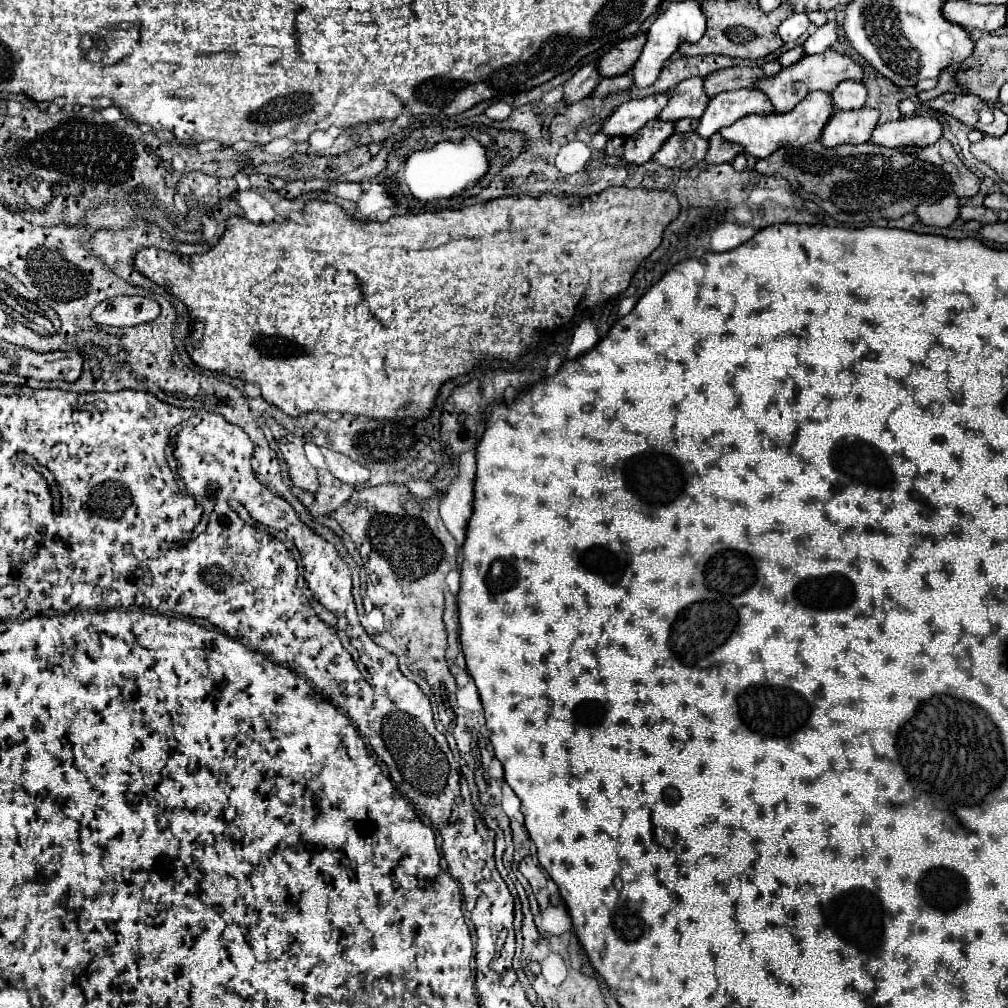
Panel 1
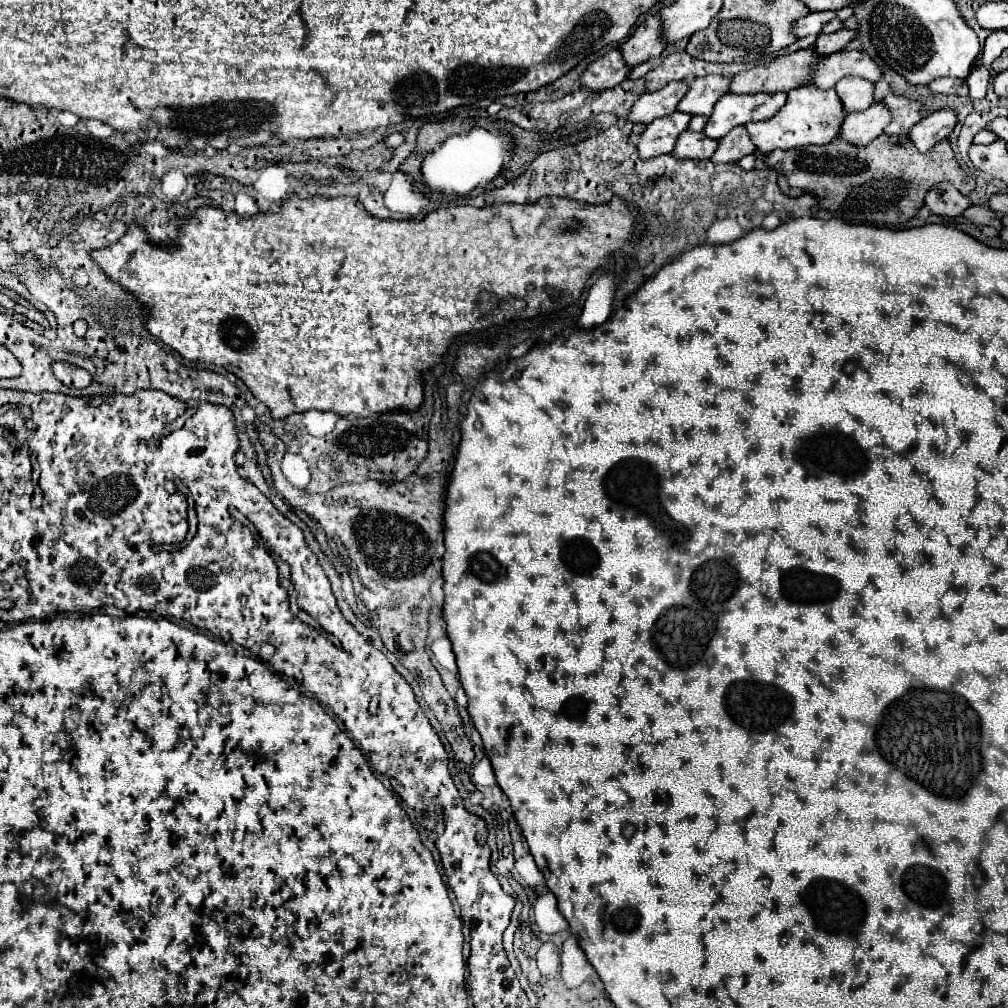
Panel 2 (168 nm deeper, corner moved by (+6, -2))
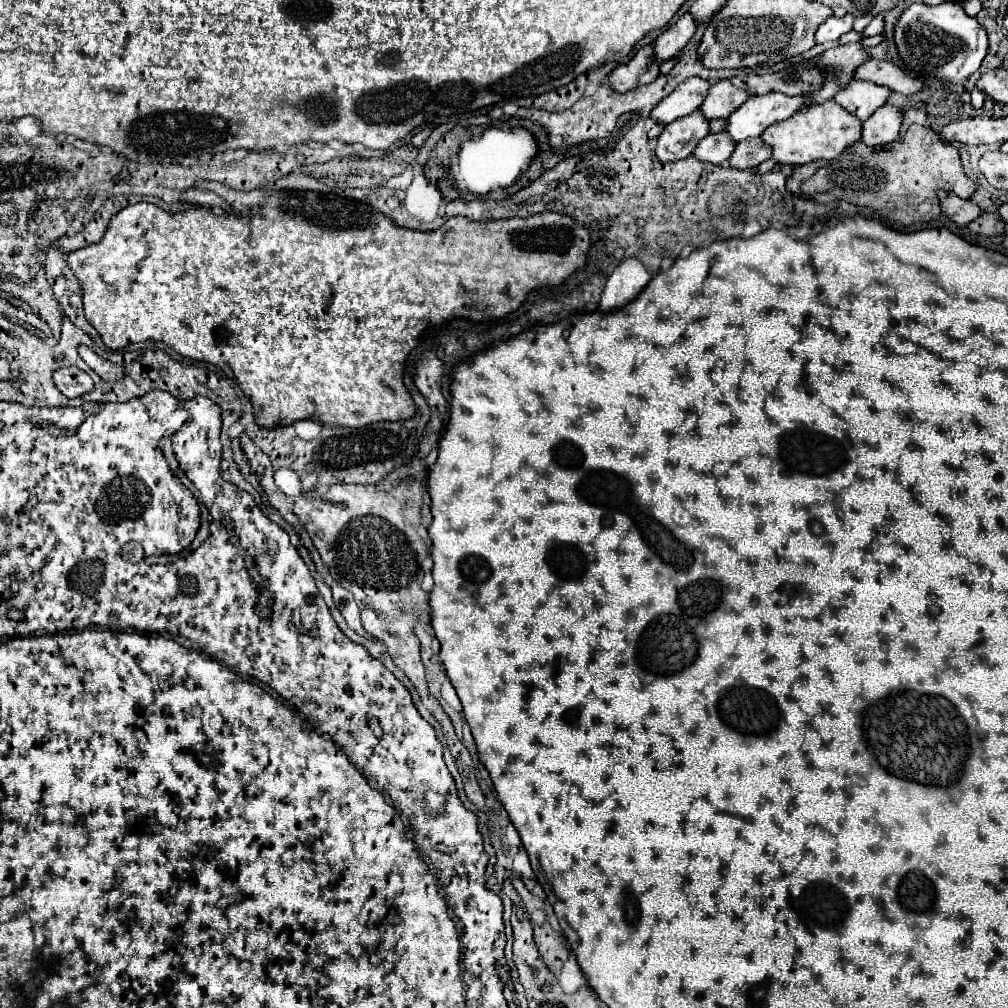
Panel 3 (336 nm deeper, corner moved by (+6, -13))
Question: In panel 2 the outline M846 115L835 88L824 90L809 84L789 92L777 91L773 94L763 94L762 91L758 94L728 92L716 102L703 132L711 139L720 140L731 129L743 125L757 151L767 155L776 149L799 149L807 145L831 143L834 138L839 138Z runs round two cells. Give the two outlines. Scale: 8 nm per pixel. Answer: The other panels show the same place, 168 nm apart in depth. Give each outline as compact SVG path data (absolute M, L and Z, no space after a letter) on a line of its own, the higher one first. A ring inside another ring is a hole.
M809 84L787 92L786 103L771 119L745 123L745 129L757 151L767 155L776 149L799 149L807 145L820 146L831 143L834 138L839 138L846 115L835 88L824 90Z
M787 92L773 94L727 93L716 102L703 132L711 139L722 139L731 129L745 123L766 121L779 111L787 100Z

